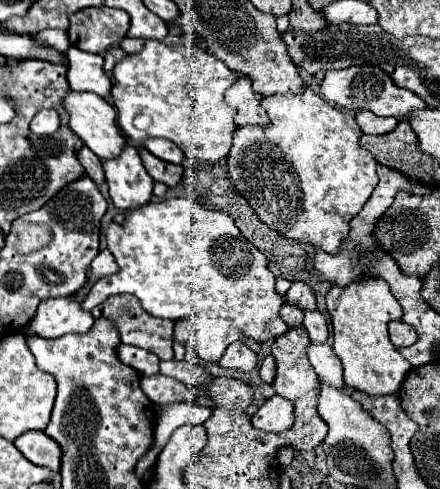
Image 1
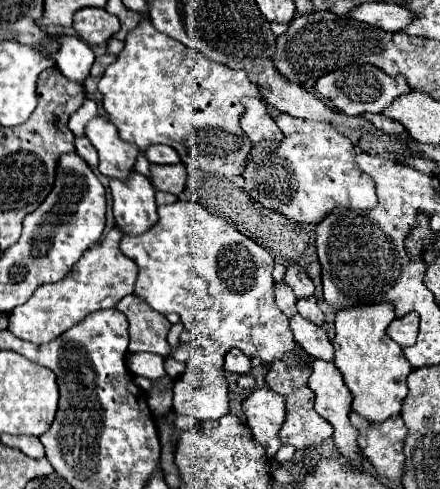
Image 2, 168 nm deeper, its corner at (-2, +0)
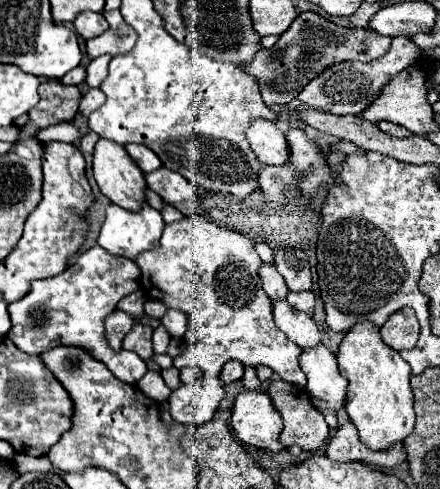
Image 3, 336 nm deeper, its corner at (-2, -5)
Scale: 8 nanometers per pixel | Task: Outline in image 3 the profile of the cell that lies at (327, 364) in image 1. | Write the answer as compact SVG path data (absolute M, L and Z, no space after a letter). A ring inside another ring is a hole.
M286 300L272 302L272 314L274 314L276 326L300 348L312 348L322 342L322 336L312 316L292 308Z

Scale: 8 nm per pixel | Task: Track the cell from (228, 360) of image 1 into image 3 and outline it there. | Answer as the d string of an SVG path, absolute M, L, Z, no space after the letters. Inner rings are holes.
M230 360L222 366L222 372L220 372L220 382L222 384L230 384L230 382L236 382L240 380L244 374L244 366L238 362L238 360Z

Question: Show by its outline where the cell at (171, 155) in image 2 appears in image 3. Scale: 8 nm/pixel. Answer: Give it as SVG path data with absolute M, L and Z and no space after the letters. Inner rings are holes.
M126 144L124 148L126 148L128 156L138 164L138 168L142 172L152 172L152 170L156 170L156 168L162 166L162 162L158 160L158 156L150 148L146 148L142 144Z

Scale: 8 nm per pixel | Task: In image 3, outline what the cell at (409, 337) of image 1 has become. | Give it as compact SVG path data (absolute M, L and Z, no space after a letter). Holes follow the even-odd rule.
M402 308L394 312L388 318L388 322L380 328L380 336L384 344L394 348L396 352L414 348L418 342L418 334L420 334L420 326L412 308Z

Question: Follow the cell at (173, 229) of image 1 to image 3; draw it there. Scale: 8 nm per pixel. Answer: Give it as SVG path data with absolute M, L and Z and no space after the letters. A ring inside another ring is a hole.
M186 216L180 222L168 224L164 228L160 248L142 252L136 258L136 264L142 270L140 286L148 298L160 300L164 306L180 308L188 314L188 330L184 336L186 350L178 358L174 358L174 366L180 370L186 366L198 366L204 372L204 376L198 382L172 390L168 404L170 404L170 414L176 422L202 426L208 420L212 420L216 406L224 398L218 372L228 360L240 360L244 366L252 366L252 368L264 364L270 366L282 380L290 384L298 384L302 388L306 386L306 376L298 366L300 348L292 340L288 340L272 320L272 302L262 290L260 276L258 276L258 268L262 260L254 250L254 242L248 240L244 234L230 228L222 228L214 222L208 222L202 216Z

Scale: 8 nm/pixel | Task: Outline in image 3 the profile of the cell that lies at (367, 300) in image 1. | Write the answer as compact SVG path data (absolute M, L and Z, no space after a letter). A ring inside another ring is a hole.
M362 322L346 332L338 352L338 368L348 380L346 412L358 428L360 442L370 450L388 450L394 444L402 444L416 422L408 362L382 342L374 324Z

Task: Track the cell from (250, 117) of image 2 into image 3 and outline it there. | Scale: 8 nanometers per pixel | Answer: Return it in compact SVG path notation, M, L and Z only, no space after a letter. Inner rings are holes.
M254 120L246 130L246 138L262 164L282 166L288 162L290 148L286 136L276 128L274 122Z

